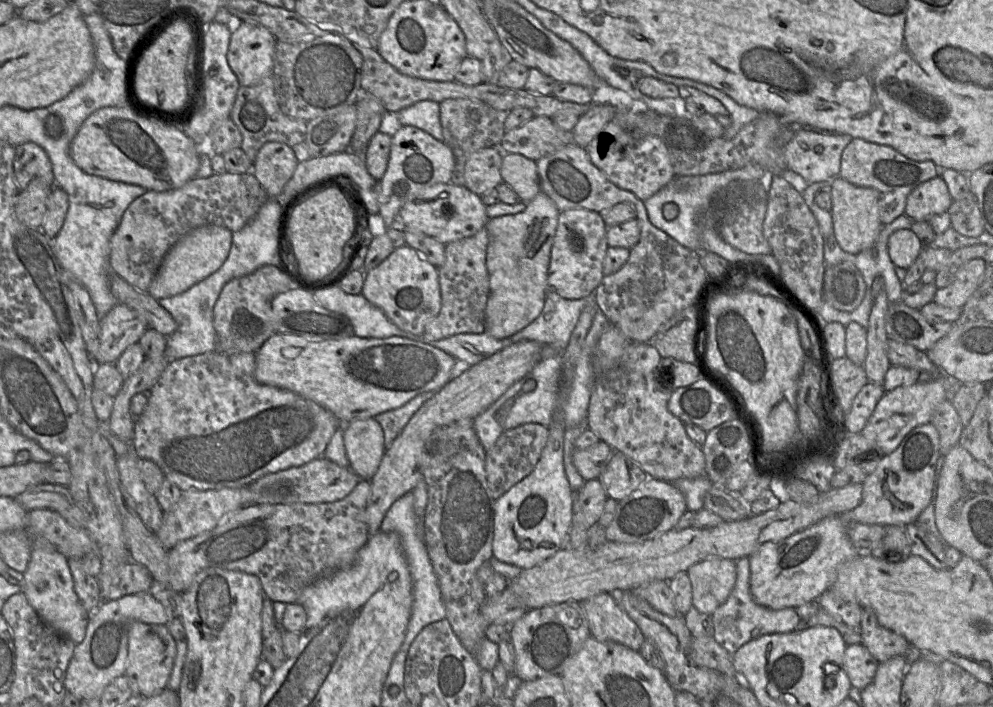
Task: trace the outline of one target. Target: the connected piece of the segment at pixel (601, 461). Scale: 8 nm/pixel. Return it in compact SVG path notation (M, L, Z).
M600 440L585 449L575 449L572 461L582 478L589 481L598 479L613 453L614 450Z

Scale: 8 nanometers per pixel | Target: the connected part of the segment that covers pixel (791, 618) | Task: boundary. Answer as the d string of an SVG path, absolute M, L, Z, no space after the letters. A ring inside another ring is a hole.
M740 558L735 561L735 564L737 570L735 586L725 603L711 615L714 625L714 640L731 655L735 654L743 645L761 636L794 632L800 623L800 617L794 608L772 610L757 604L750 592L749 558Z

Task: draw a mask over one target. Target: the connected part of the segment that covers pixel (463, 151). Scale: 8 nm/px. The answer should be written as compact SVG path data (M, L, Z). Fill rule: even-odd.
M468 98L446 99L439 103L439 106L444 143L451 148L455 158L450 183L465 186L464 167L468 158L483 148L500 146L506 132L504 123L509 112L497 110L482 101Z

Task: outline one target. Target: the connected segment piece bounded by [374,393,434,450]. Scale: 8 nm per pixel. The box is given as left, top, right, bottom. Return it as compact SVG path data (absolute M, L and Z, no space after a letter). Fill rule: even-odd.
M434 393L419 394L403 406L374 417L383 430L385 450L392 445L415 413L433 394Z

